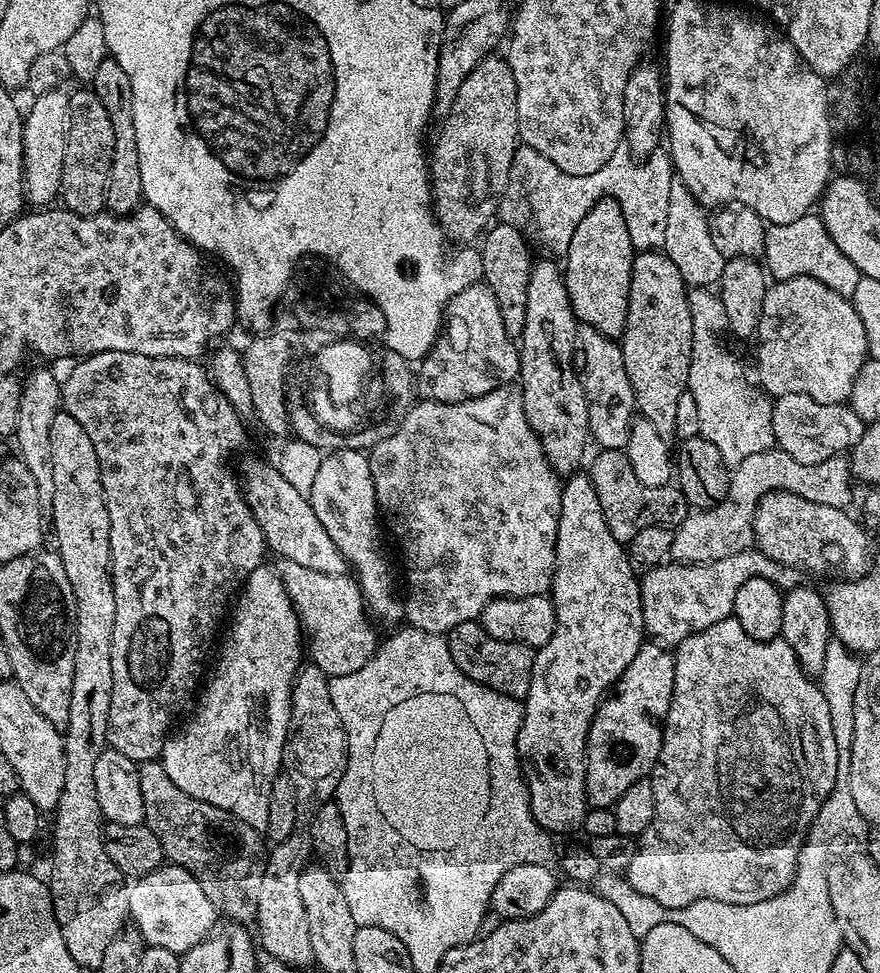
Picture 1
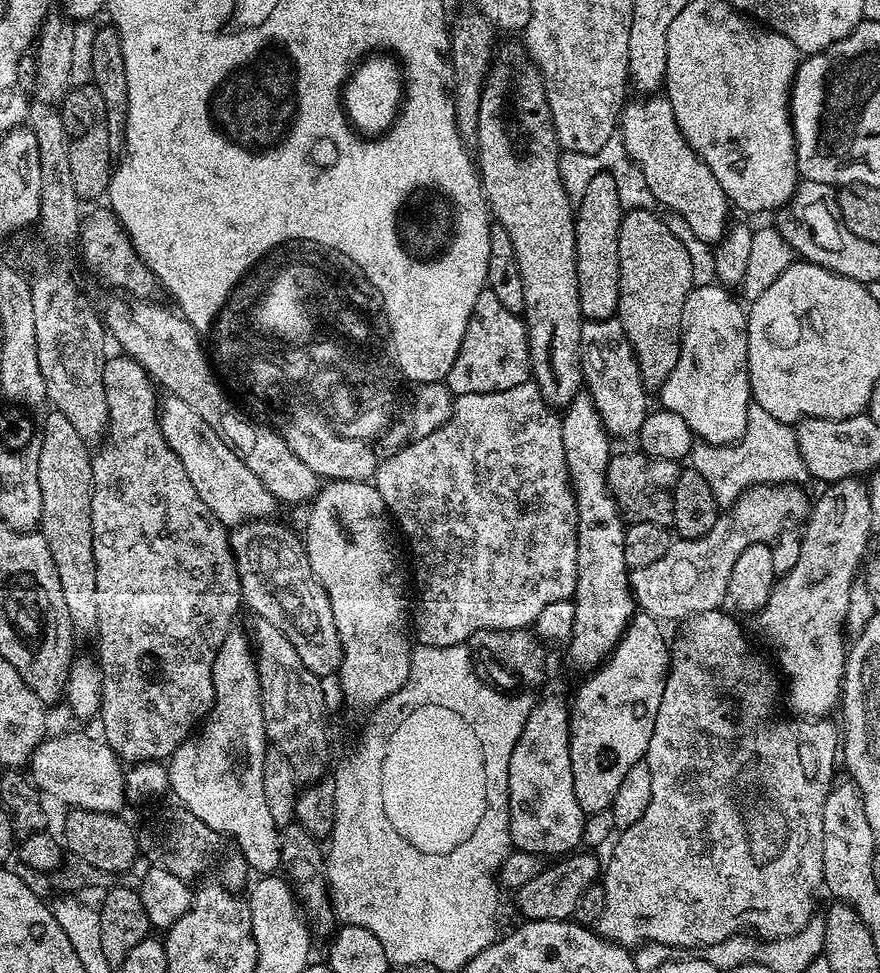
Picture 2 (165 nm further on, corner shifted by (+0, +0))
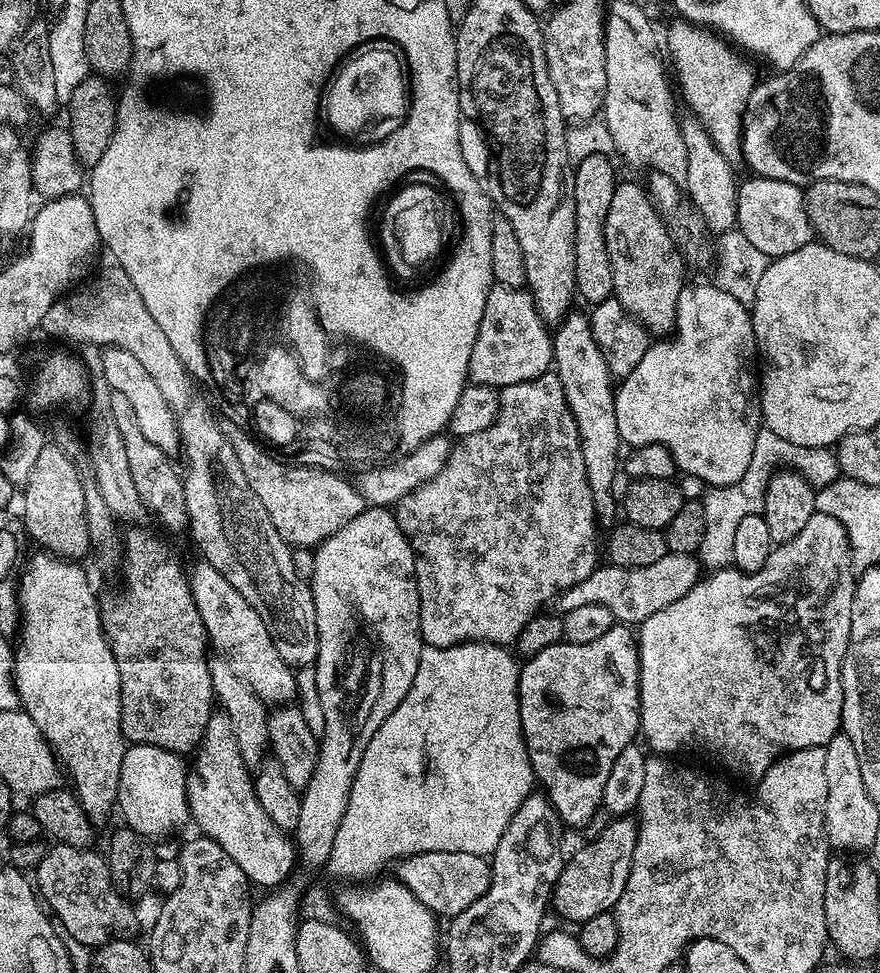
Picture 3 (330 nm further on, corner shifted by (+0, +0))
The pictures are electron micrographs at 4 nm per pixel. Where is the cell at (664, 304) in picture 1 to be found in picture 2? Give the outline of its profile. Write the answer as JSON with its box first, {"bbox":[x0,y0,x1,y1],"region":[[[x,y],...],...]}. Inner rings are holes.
{"bbox":[616,208,692,390],"region":[[[633,208],[625,211],[618,230],[618,258],[620,259],[620,297],[616,316],[626,330],[626,338],[636,355],[638,370],[644,387],[659,390],[670,378],[680,361],[682,343],[682,314],[688,293],[692,291],[690,257],[685,246],[671,233],[667,219],[655,216],[652,208]]]}

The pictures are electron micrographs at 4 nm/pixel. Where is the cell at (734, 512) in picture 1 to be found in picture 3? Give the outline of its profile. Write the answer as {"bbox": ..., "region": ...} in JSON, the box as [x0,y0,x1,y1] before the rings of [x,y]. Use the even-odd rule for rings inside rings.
{"bbox":[554,551,702,626],"region":[[[668,551],[658,562],[637,568],[619,568],[613,564],[598,566],[582,582],[570,586],[556,597],[554,604],[561,613],[578,606],[606,606],[617,621],[629,626],[639,626],[650,614],[658,614],[670,602],[678,602],[702,578],[702,565],[695,555],[687,556]]]}

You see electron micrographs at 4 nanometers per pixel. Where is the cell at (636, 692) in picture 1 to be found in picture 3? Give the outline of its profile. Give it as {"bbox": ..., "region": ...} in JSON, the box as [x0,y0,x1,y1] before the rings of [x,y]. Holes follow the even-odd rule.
{"bbox":[520,622,640,829],"region":[[[617,622],[595,642],[561,642],[527,657],[520,670],[520,717],[532,774],[544,787],[543,795],[560,815],[561,825],[583,829],[604,803],[602,790],[618,754],[640,732],[640,650],[633,629]]]}

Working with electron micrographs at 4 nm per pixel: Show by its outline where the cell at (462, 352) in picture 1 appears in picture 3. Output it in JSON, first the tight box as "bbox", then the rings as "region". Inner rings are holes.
{"bbox":[469,286,553,390],"region":[[[493,286],[486,298],[486,310],[482,310],[474,350],[470,350],[469,381],[499,390],[518,382],[530,382],[546,374],[553,367],[552,338],[553,333],[538,314],[527,287]]]}

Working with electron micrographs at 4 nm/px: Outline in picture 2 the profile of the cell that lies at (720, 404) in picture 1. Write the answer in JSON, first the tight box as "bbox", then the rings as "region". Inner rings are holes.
{"bbox":[690,403,809,510],"region":[[[756,403],[748,408],[746,430],[740,440],[727,446],[693,443],[690,466],[710,482],[717,505],[724,510],[731,508],[735,500],[755,484],[800,484],[809,479],[808,467],[798,450],[795,427],[778,422],[778,418]]]}

